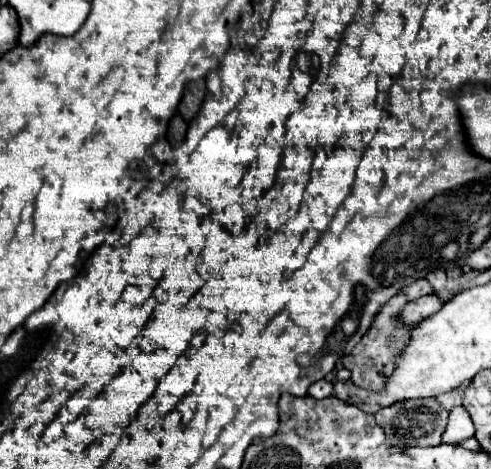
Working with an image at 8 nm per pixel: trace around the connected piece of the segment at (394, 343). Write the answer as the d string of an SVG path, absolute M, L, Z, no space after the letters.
M421 278L417 282L413 282L411 286L403 288L397 296L393 296L381 310L379 314L375 316L371 328L367 330L367 334L363 334L363 338L359 340L359 344L347 354L343 356L343 366L351 370L351 382L359 388L365 388L365 390L371 390L371 392L379 392L383 386L385 386L385 380L391 376L393 368L395 368L395 360L399 356L399 352L403 352L403 348L407 346L409 342L409 326L401 326L395 318L399 314L399 310L403 308L403 304L419 298L419 296L427 296L427 294L433 294L433 286Z

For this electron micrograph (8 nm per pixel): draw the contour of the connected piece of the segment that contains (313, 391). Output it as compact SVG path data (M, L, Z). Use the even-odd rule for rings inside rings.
M319 380L319 382L311 384L311 388L309 388L309 396L317 398L317 400L323 400L323 398L327 398L331 394L333 394L333 384L327 382L327 380Z

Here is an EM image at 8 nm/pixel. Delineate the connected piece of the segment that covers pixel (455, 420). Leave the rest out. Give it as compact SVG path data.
M455 406L449 412L449 424L443 434L443 442L445 444L459 444L461 440L473 438L473 434L475 434L475 428L469 418L469 412L463 406Z

